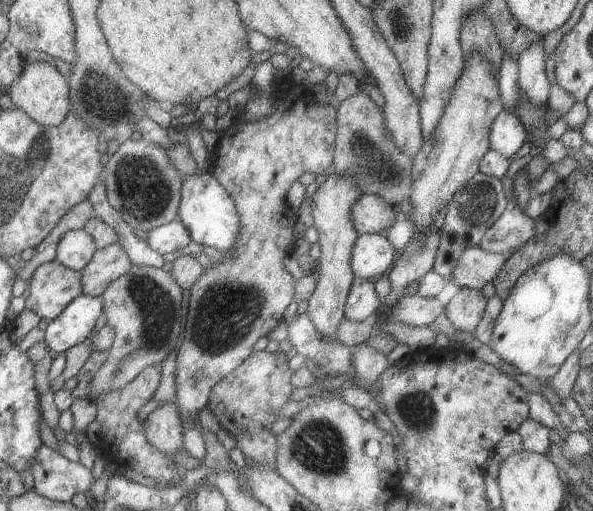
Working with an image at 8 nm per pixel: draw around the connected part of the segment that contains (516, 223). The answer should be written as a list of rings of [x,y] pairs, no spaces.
[[[532,148],[523,157],[511,162],[502,177],[504,202],[503,212],[496,221],[483,233],[478,247],[486,253],[502,253],[515,250],[525,244],[535,233],[533,219],[519,211],[516,197],[513,196],[512,183],[515,173],[539,152],[539,148]]]

